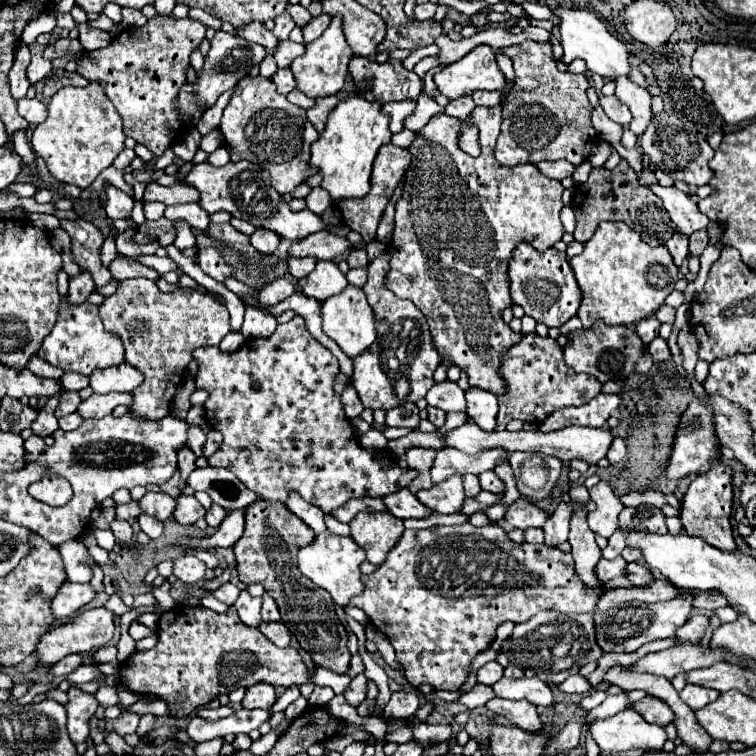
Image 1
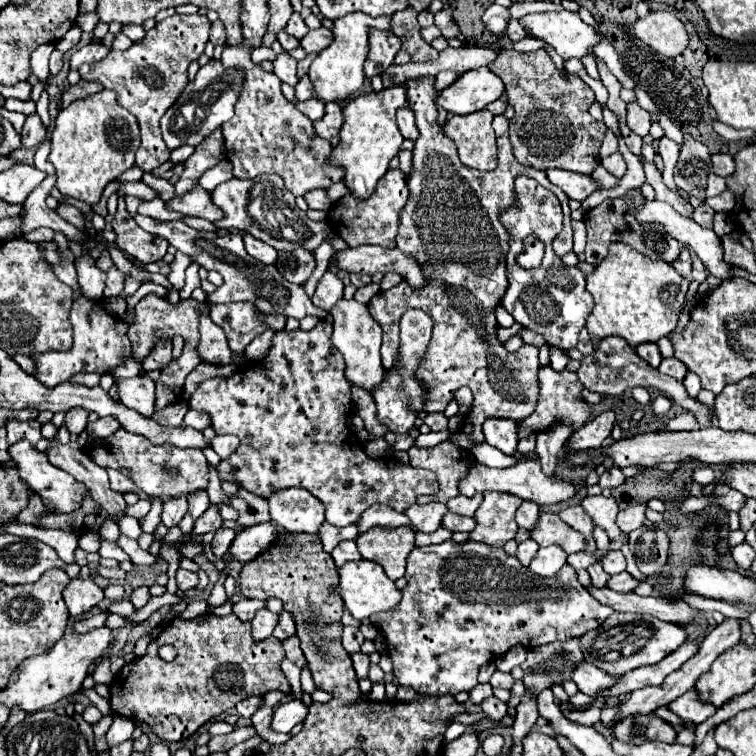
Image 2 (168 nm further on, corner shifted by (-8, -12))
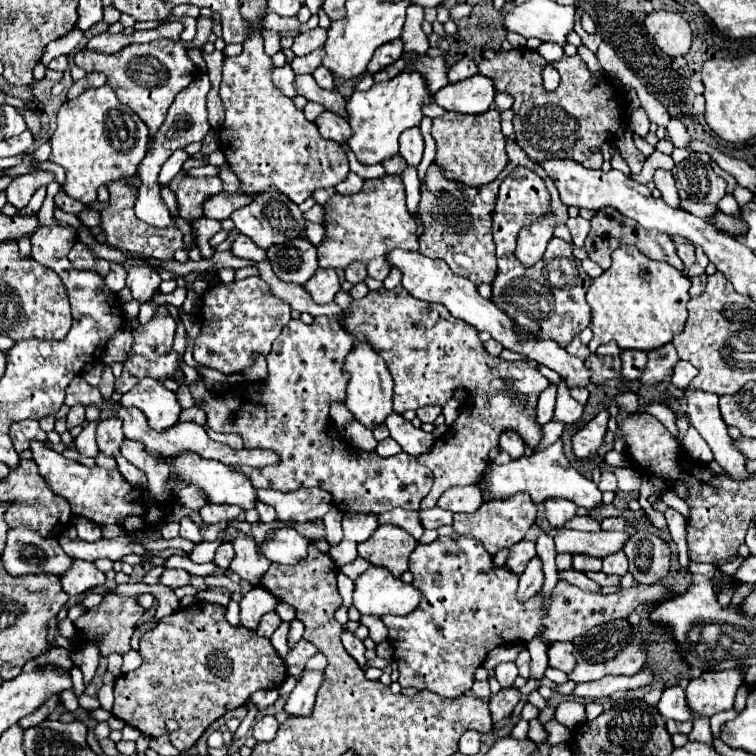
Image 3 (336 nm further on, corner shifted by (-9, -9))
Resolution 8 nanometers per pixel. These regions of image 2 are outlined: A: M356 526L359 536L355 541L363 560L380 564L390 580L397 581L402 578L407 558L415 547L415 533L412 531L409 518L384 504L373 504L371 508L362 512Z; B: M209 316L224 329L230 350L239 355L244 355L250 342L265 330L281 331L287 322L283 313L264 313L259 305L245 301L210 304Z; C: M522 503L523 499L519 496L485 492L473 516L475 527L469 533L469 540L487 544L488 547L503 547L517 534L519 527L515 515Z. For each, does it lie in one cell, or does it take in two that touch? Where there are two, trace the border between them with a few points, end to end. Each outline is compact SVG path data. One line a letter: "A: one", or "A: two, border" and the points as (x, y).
A: two, border (409, 526), (399, 525), (392, 528), (376, 526), (359, 535)
B: one
C: one

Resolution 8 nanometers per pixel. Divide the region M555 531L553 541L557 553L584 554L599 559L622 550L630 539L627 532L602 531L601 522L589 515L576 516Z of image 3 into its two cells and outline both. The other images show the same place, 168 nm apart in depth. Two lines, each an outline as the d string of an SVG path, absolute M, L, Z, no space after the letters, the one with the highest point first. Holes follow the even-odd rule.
M589 515L576 516L574 520L568 521L564 527L587 532L596 532L602 530L601 522L599 523L597 519L593 519L593 517Z
M567 527L556 528L553 539L557 553L590 555L599 559L624 548L630 539L627 532L587 532Z

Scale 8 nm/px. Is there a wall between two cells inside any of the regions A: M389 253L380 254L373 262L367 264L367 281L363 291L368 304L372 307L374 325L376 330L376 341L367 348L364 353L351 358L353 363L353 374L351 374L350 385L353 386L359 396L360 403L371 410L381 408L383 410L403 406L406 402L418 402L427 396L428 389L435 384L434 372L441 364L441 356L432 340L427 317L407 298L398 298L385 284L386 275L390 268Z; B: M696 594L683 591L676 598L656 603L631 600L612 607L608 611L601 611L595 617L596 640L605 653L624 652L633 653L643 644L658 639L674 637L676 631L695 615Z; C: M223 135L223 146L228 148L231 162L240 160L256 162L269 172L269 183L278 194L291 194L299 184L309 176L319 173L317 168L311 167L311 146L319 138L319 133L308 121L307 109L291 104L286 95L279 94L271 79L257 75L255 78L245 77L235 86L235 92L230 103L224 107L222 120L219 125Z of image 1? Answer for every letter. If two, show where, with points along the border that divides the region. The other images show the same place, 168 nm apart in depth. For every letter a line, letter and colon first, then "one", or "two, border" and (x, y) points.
A: one
B: one
C: one

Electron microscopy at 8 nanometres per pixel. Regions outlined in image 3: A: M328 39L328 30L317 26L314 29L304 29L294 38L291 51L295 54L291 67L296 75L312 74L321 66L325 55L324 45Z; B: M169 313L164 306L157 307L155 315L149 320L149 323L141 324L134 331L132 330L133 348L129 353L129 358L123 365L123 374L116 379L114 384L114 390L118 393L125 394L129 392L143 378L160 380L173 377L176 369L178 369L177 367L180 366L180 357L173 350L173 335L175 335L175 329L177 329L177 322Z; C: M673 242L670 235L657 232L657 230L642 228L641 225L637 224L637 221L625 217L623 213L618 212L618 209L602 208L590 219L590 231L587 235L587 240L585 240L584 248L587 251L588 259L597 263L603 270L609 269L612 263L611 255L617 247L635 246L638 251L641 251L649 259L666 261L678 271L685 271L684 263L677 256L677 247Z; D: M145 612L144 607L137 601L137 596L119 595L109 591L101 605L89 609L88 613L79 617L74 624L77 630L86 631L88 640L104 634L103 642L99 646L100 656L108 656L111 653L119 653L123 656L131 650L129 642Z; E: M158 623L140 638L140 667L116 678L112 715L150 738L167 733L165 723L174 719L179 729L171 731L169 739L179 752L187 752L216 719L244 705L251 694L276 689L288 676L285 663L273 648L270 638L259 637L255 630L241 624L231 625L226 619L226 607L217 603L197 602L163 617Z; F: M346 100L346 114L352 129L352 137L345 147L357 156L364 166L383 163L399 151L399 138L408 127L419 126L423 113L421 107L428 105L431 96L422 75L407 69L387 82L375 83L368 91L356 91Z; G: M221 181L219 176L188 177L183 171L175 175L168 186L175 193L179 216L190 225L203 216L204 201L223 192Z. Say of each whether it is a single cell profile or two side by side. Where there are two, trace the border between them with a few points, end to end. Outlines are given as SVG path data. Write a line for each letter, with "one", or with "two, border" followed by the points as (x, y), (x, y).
A: two, border (323, 48), (316, 48), (307, 54), (295, 56)
B: one
C: one
D: one
E: one
F: one
G: one

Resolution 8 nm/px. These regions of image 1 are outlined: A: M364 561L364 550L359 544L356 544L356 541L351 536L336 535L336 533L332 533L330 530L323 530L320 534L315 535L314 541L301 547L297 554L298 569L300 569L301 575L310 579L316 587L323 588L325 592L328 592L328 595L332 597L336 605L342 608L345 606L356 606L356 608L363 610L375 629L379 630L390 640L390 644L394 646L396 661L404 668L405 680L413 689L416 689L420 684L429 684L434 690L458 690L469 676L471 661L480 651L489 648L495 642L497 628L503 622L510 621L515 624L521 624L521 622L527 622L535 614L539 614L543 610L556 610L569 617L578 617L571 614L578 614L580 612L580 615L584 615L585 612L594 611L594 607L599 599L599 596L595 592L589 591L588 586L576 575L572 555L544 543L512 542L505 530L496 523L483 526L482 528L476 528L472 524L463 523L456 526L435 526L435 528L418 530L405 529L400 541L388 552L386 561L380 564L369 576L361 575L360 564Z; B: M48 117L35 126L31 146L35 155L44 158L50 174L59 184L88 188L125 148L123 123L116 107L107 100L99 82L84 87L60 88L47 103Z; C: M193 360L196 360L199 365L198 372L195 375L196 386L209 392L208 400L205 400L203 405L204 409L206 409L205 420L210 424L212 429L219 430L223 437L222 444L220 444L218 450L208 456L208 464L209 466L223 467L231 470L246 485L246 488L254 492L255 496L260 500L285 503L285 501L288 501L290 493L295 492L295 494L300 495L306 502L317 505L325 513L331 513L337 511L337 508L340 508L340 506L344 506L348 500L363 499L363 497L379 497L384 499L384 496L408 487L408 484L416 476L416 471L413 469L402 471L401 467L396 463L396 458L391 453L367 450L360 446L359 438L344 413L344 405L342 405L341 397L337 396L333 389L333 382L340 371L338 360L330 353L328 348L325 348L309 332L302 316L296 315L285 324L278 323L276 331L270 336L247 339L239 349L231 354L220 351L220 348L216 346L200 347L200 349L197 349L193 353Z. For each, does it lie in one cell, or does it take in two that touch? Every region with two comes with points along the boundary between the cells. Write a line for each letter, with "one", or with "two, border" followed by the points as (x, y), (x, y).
A: two, border (361, 575), (361, 591), (354, 595), (347, 605)
B: one
C: one

